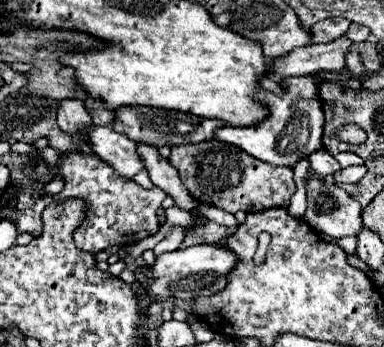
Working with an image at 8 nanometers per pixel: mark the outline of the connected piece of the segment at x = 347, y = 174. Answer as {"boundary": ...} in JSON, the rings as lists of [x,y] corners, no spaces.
{"boundary":[[[363,164],[363,166],[343,168],[343,170],[339,170],[333,178],[335,178],[335,182],[337,182],[339,186],[345,186],[345,184],[355,184],[355,182],[359,182],[365,174],[367,174],[367,166]]]}

